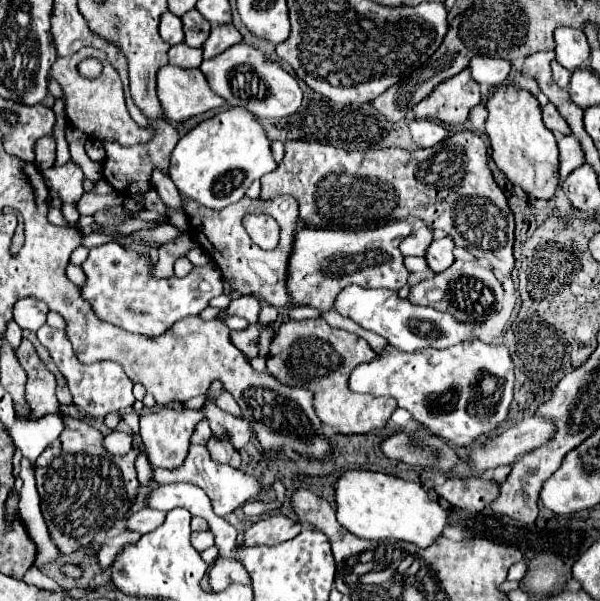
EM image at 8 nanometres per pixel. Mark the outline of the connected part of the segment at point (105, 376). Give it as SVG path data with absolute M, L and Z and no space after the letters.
M43 325L37 331L37 339L49 351L49 355L55 361L55 365L59 367L59 371L65 375L69 391L73 395L73 401L81 411L85 411L87 415L97 419L97 417L105 417L107 413L121 413L121 411L127 411L129 407L133 407L133 403L135 403L133 383L125 375L121 365L117 365L115 361L97 361L97 363L91 363L91 365L77 361L65 331L49 327L49 325Z

